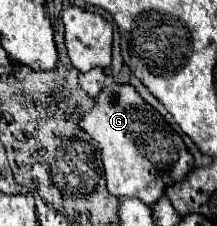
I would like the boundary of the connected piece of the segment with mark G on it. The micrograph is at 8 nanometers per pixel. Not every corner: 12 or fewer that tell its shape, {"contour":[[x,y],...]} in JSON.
{"contour":[[109,82],[77,126],[107,190],[153,206],[193,168],[131,84]]}

